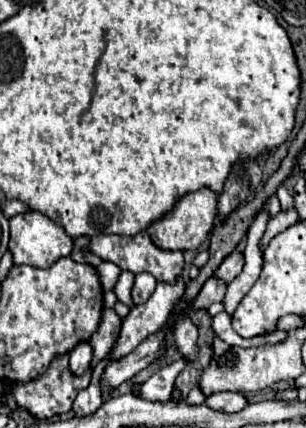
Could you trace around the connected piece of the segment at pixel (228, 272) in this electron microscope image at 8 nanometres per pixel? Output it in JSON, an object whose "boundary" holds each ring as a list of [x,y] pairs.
{"boundary":[[[234,251],[222,261],[222,265],[216,269],[214,275],[224,279],[226,283],[230,283],[242,271],[242,267],[244,267],[244,255],[238,255],[238,251]]]}

